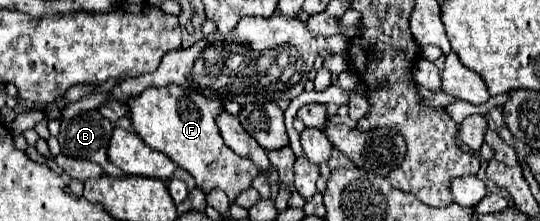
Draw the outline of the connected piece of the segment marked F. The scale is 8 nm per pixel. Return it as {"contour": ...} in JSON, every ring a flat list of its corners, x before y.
{"contour":[[172,84,166,88,146,88,140,96,130,98,128,106,136,134,150,148,164,152,176,166,190,172,196,180,196,186,204,194,212,190,224,190,228,200,234,202,236,196,248,190,252,180,258,176,256,164,232,152,220,136,216,116,222,110,222,102,204,98,194,90]]}

